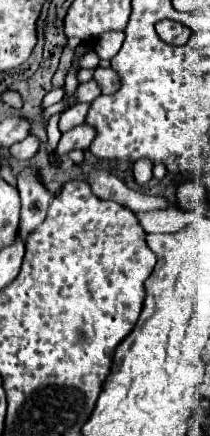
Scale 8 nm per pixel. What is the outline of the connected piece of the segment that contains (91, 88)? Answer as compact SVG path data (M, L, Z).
M90 80L90 82L86 82L86 84L80 84L80 86L78 86L78 92L76 92L78 102L92 102L92 100L96 100L100 94L102 94L102 90L100 90L100 86L98 86L96 80Z

